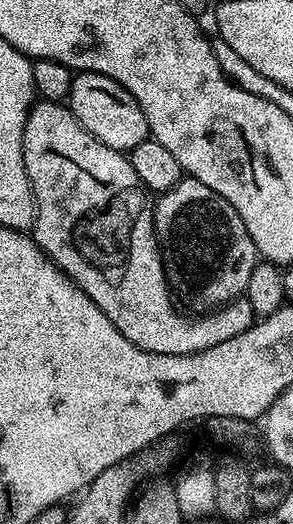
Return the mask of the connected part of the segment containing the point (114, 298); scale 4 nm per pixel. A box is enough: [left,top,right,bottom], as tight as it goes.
[22,100,255,356]

